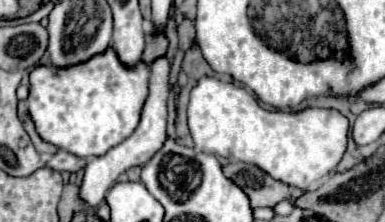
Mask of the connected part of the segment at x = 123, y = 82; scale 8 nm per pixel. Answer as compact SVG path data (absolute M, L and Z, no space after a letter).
M112 46L106 54L82 62L82 66L66 66L66 70L38 64L30 72L28 114L44 142L80 158L102 156L136 130L148 98L148 72L142 60L136 66L124 66Z

